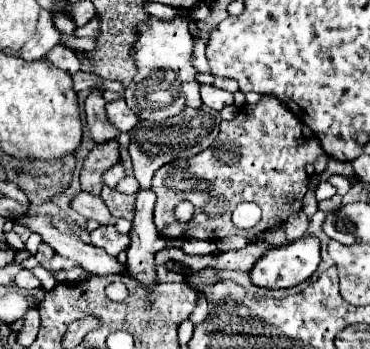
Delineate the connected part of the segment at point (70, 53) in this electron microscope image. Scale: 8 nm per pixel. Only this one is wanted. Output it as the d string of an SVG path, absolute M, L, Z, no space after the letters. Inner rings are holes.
M57 45L57 49L53 49L53 53L49 53L47 59L49 59L55 67L67 71L69 75L81 71L81 63L79 63L75 51L73 51L73 49L67 49L67 47L63 47L63 45Z

